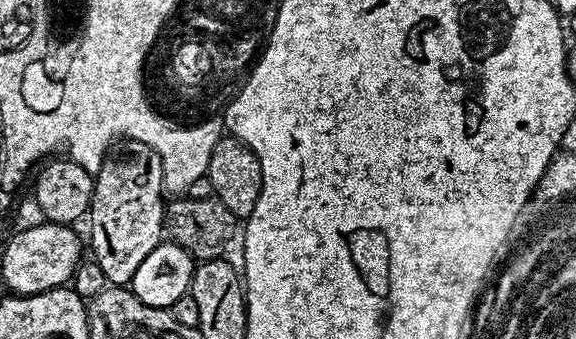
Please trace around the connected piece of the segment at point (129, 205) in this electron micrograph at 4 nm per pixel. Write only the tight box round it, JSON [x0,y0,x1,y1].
[87,142,167,286]

